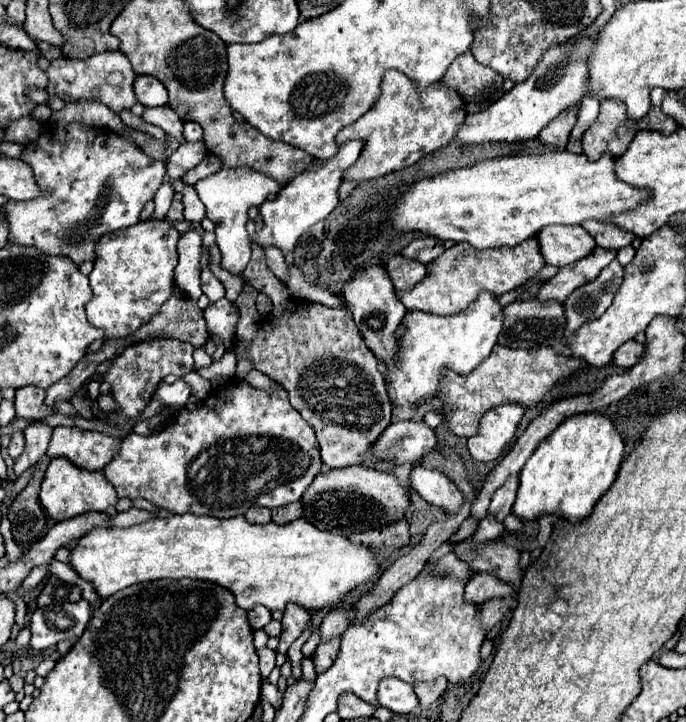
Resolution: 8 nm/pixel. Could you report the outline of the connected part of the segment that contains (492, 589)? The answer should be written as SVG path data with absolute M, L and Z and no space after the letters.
M478 572L464 588L464 600L468 604L478 604L478 606L490 598L506 598L506 596L516 598L512 586L504 584L494 574L488 572Z

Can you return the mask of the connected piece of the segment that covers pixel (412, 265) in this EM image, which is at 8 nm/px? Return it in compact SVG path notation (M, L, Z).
M392 256L386 264L388 274L394 282L396 292L406 292L412 290L424 276L426 276L426 266L416 262L416 260L408 260L404 256Z

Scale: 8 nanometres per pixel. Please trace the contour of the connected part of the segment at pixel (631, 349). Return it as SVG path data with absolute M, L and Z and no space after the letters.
M630 340L630 342L622 344L622 346L614 352L612 362L614 362L616 366L620 366L620 368L632 368L634 364L640 362L640 356L642 356L642 354L644 354L644 346L638 344L638 342L634 342L634 340Z

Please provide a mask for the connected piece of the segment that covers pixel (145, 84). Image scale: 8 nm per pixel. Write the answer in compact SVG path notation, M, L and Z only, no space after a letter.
M140 74L134 80L134 94L138 98L140 104L152 108L152 106L166 106L168 104L168 92L166 88L160 84L160 80L156 80L154 76L148 74Z

